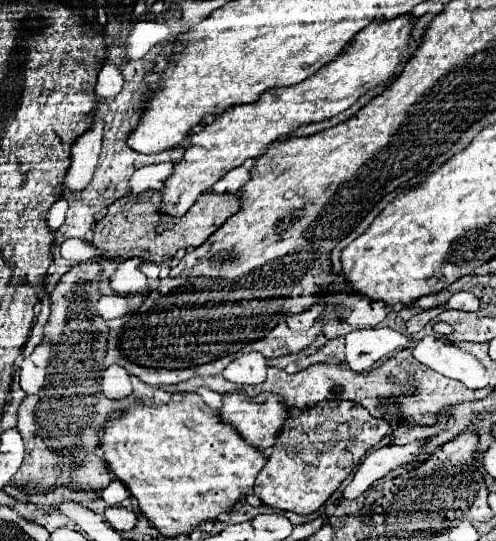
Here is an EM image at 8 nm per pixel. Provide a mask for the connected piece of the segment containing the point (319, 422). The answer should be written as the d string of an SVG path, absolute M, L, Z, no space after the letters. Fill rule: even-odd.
M328 400L312 406L306 414L294 414L286 420L266 466L260 470L254 494L268 506L308 516L336 492L336 488L354 472L362 458L394 428L394 424L374 420L366 408L346 400Z

